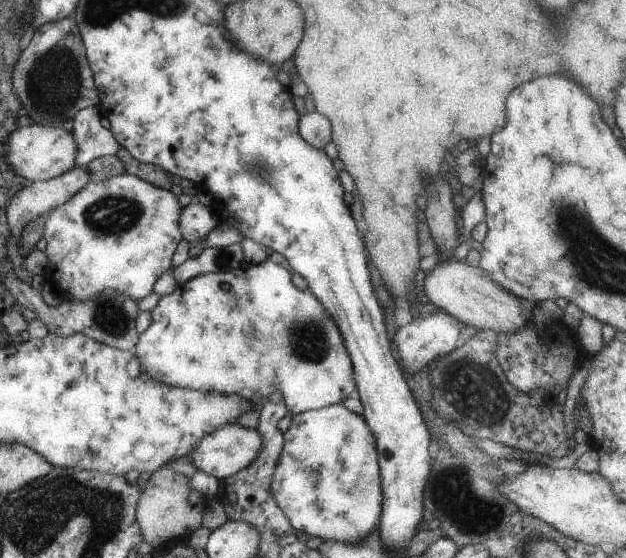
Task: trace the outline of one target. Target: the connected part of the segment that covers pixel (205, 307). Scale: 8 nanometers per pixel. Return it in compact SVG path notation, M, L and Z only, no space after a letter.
M269 258L266 262L257 266L248 266L248 270L236 268L234 271L224 273L200 274L183 284L176 284L173 292L167 293L150 311L151 322L145 332L139 334L139 340L132 348L135 358L138 360L142 372L146 372L153 380L168 387L193 389L204 393L216 392L220 395L236 395L259 391L267 398L276 387L281 388L283 396L287 399L294 414L304 413L311 409L320 409L329 405L342 403L352 394L357 387L353 377L353 367L344 347L341 335L334 320L322 307L322 304L310 291L298 290L291 282L292 272L288 267L272 262Z

